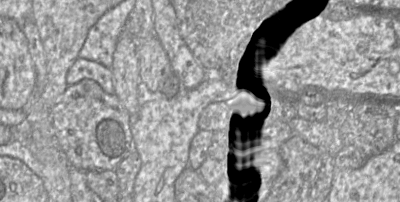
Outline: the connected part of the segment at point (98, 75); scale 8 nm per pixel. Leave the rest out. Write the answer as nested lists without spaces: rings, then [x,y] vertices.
[[[78,57],[67,73],[68,85],[78,83],[83,79],[92,79],[108,94],[114,94],[113,73],[103,64]]]

